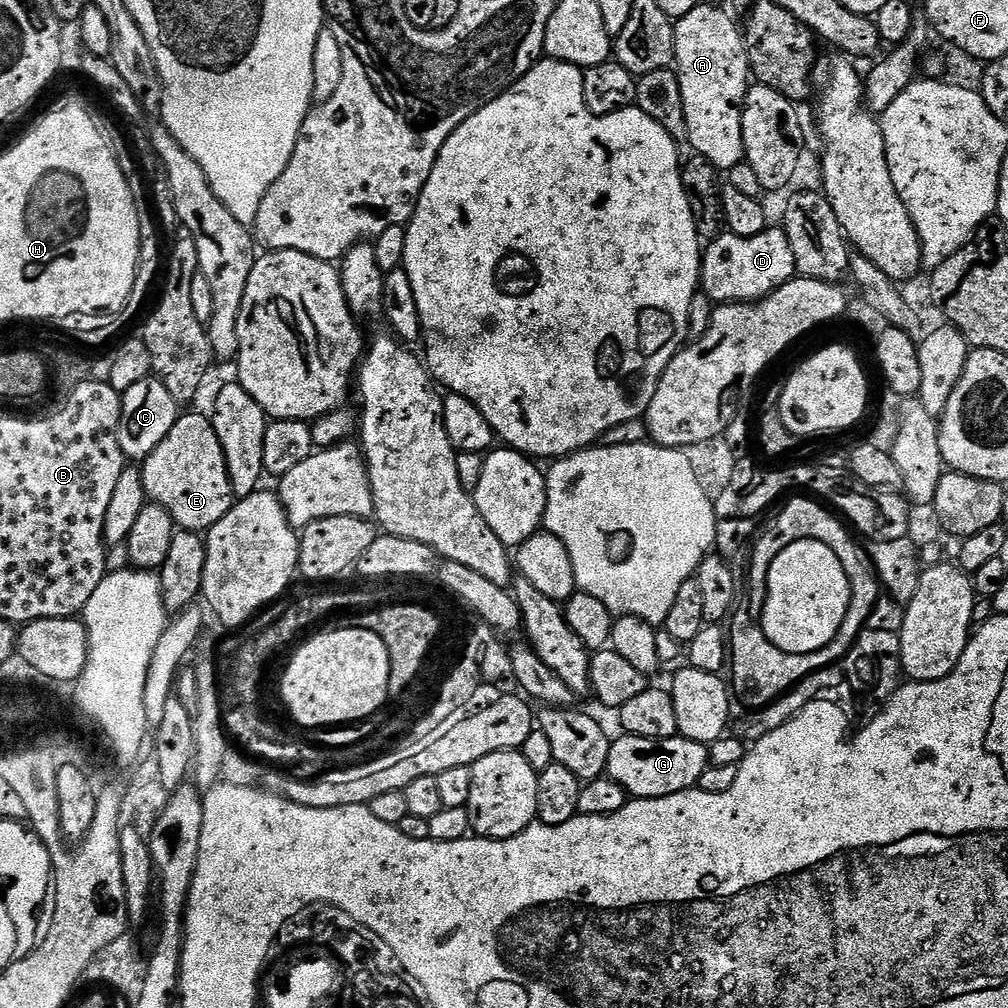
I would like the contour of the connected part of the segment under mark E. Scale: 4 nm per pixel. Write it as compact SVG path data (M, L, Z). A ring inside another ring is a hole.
M192 412L189 416L181 415L174 422L170 434L162 438L162 442L142 462L144 473L144 495L151 503L160 504L176 523L177 529L186 532L207 533L222 517L232 509L234 497L232 483L226 466L226 454L222 450L222 442L214 430L211 419L207 415L199 416Z

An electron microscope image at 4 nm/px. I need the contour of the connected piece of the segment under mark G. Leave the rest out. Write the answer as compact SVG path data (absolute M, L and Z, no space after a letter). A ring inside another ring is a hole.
M620 734L612 740L606 775L626 789L629 797L637 800L666 798L699 785L702 774L710 767L708 749L709 745L688 740L679 734L665 740Z

